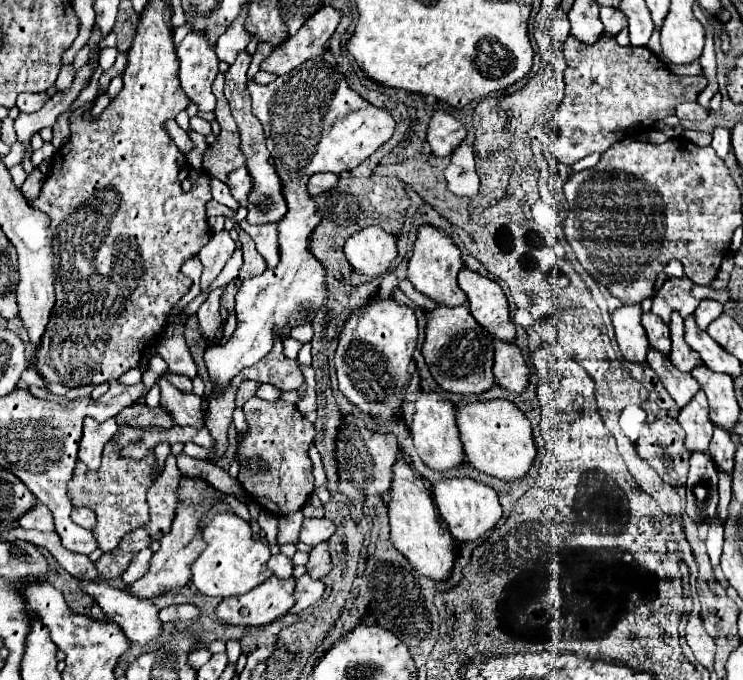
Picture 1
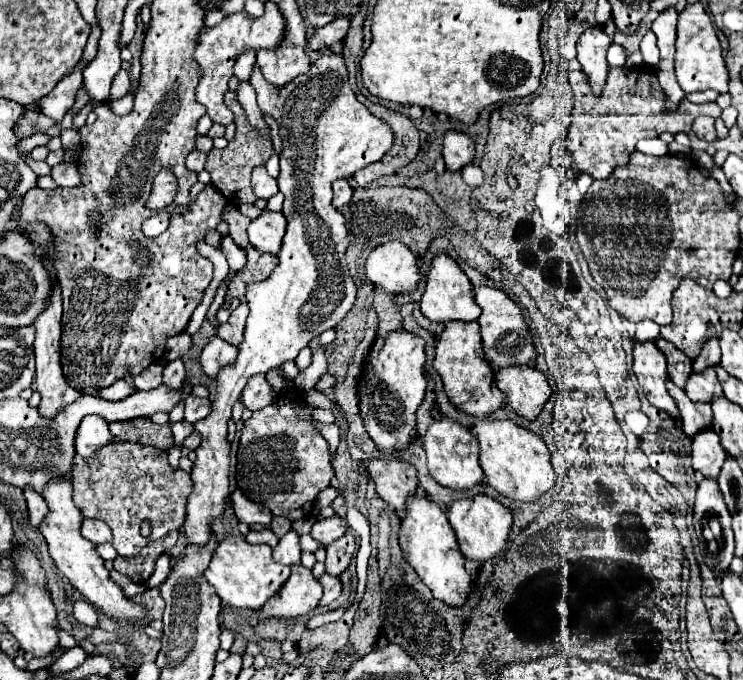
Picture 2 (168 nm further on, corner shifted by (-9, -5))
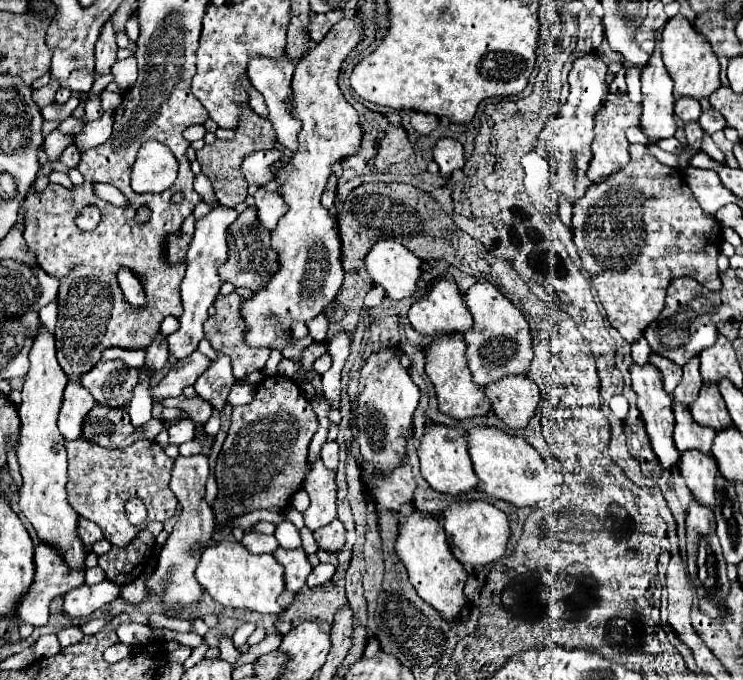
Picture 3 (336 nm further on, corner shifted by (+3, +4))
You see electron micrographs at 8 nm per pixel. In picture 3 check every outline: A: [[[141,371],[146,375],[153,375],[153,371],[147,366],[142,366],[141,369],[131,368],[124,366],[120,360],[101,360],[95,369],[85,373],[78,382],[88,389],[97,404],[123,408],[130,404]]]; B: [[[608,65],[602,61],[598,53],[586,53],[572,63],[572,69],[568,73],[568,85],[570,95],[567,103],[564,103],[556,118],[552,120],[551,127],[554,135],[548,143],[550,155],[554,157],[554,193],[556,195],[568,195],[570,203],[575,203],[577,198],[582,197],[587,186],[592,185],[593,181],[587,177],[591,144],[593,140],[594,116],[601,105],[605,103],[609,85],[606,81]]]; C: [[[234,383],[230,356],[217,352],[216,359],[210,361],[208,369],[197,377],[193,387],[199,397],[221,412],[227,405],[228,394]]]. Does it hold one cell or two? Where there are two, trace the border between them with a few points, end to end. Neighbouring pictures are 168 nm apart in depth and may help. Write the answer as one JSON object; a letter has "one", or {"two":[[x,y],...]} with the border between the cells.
{"A":"one","B":"one","C":"one"}

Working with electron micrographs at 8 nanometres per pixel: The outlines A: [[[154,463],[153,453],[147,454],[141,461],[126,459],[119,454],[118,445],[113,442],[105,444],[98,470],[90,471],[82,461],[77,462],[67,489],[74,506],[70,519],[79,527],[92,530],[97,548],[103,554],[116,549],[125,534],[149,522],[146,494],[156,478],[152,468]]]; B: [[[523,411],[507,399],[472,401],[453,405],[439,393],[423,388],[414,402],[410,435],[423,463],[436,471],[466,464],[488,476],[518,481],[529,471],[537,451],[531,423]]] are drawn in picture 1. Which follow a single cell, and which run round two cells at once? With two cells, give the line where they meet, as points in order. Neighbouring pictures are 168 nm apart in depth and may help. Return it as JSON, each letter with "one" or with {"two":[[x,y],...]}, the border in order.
{"A":{"two":[[74,506],[87,506],[94,513],[95,522],[93,529]]},"B":{"two":[[456,406],[455,424],[466,461]]}}

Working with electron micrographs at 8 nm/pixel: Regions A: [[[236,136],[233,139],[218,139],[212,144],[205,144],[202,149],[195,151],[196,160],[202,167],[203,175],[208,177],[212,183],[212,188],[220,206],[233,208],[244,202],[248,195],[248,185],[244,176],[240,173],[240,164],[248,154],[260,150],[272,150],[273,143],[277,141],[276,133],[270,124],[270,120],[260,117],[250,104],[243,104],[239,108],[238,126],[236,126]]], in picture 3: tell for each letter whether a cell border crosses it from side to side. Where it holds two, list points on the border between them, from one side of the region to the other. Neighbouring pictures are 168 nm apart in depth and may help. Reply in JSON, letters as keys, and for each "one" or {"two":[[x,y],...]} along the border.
{"A":"one"}

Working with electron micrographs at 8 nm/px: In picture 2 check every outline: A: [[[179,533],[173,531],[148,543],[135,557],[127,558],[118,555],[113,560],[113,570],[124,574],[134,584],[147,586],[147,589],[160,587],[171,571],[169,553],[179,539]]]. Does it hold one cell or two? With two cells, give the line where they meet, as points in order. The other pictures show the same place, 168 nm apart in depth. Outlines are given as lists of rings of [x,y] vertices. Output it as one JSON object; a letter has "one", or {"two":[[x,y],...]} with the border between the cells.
{"A":{"two":[[168,553],[163,553],[155,561],[153,570],[145,584]]}}

